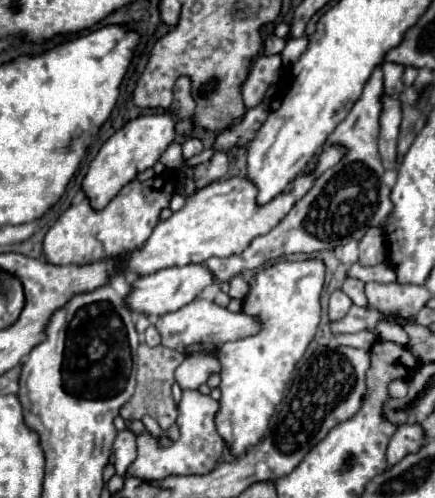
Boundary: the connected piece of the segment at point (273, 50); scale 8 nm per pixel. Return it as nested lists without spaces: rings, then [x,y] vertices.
[[[277,35],[265,37],[265,55],[279,55],[285,47],[285,39],[279,39]]]

